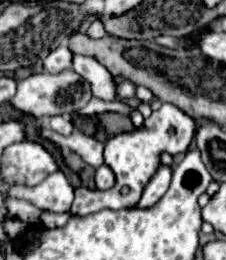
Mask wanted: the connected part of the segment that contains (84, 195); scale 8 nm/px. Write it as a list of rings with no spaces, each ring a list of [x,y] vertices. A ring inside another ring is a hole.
[[[164,103],[158,111],[154,111],[146,121],[144,129],[134,129],[132,133],[120,133],[106,141],[104,147],[104,161],[114,171],[116,183],[112,189],[98,191],[98,189],[76,189],[76,199],[72,203],[74,215],[88,215],[100,209],[124,209],[134,207],[146,183],[156,173],[160,165],[160,153],[167,152],[174,156],[177,153],[185,153],[192,143],[196,123],[190,115],[186,115],[182,109],[178,109],[172,103]]]

